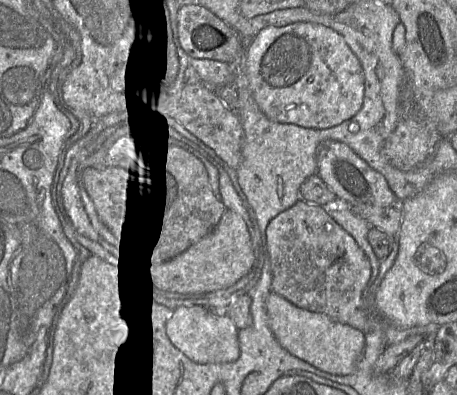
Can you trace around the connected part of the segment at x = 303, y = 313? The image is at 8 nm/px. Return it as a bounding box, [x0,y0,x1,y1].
[266,291,365,375]

